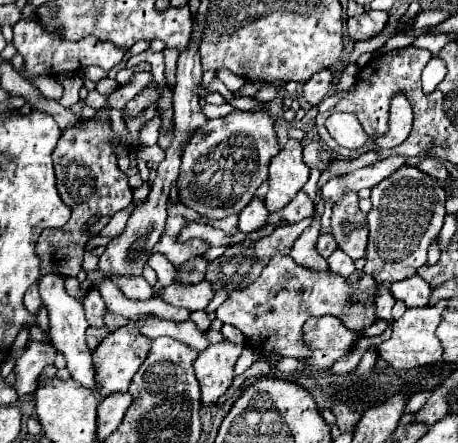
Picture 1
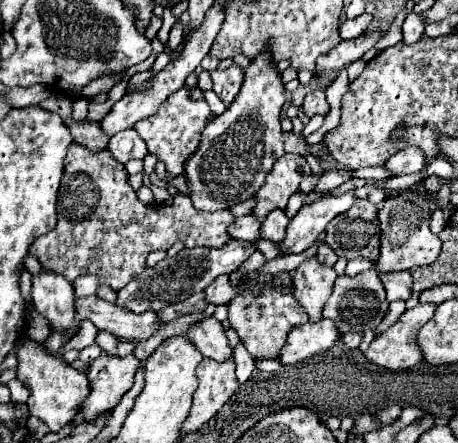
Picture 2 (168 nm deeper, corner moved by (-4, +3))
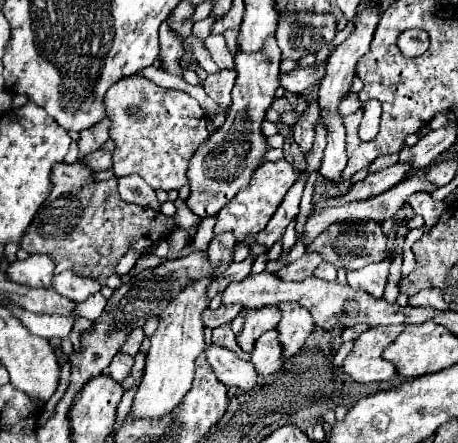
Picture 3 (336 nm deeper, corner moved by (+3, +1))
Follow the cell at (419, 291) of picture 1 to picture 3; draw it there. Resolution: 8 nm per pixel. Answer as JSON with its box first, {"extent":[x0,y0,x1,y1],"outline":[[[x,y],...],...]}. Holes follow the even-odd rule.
{"extent":[347,256,391,298],"outline":[[[391,256],[385,258],[379,264],[369,264],[367,268],[355,270],[347,274],[347,282],[351,288],[361,288],[365,292],[369,292],[375,298],[383,298],[385,286],[387,286],[387,278],[389,278],[389,264],[391,264]]]}

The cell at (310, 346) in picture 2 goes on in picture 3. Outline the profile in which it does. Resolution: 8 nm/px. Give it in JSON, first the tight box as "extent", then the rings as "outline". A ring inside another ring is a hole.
{"extent":[251,330,285,376],"outline":[[[269,330],[257,340],[255,350],[251,354],[251,362],[257,370],[257,374],[261,374],[261,376],[273,374],[283,366],[285,360],[283,360],[283,348],[281,348],[277,330]]]}

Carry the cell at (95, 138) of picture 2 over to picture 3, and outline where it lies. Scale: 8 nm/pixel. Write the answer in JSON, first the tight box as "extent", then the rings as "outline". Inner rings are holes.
{"extent":[79,148,113,172],"outline":[[[103,148],[95,150],[95,154],[89,154],[89,156],[79,158],[79,162],[85,162],[85,164],[87,164],[91,170],[95,170],[95,172],[107,170],[107,168],[113,166],[113,164],[111,164],[111,154],[109,154],[107,150],[103,150]]]}

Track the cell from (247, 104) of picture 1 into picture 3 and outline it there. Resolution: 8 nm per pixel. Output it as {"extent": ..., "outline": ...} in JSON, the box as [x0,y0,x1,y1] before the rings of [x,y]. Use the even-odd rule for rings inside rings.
{"extent":[159,24,185,74],"outline":[[[167,24],[159,27],[159,66],[167,70],[169,74],[183,74],[183,68],[179,66],[179,58],[185,54],[181,40],[177,40]]]}

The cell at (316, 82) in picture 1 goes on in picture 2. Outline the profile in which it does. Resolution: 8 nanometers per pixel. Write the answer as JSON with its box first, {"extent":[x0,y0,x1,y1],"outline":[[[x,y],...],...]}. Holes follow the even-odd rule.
{"extent":[302,90,330,118],"outline":[[[314,90],[314,92],[310,92],[310,94],[304,98],[302,108],[304,108],[304,114],[306,114],[308,118],[312,118],[312,116],[316,116],[316,114],[326,116],[326,114],[330,112],[330,106],[328,106],[328,102],[326,102],[324,90]]]}

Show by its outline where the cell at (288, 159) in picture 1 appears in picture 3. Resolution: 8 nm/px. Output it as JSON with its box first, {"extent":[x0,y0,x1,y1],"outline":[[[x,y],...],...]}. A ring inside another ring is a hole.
{"extent":[215,160,297,242],"outline":[[[277,160],[277,162],[265,162],[251,178],[251,186],[247,190],[241,190],[225,208],[221,208],[219,212],[219,220],[215,224],[215,234],[233,230],[235,238],[241,242],[247,234],[255,234],[261,232],[261,228],[265,228],[265,224],[271,220],[271,216],[277,210],[277,204],[281,204],[285,192],[289,190],[289,186],[295,182],[297,174],[293,170],[293,164],[287,160]]]}

